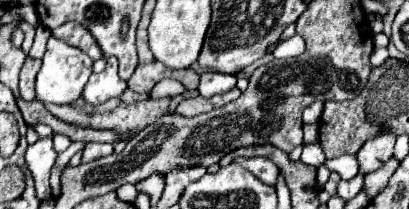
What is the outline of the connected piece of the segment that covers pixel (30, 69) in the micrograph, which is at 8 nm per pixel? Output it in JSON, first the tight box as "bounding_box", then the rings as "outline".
{"bounding_box":[20,58,40,100],"outline":[[[26,58],[22,70],[20,70],[20,96],[24,100],[34,100],[36,94],[34,94],[34,78],[40,70],[40,60],[38,58]]]}

